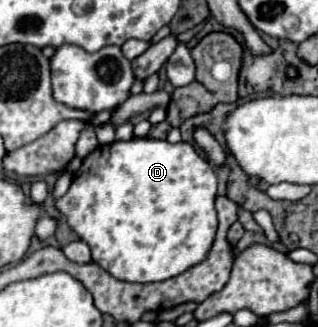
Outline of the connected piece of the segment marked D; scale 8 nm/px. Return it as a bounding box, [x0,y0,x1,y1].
[56,137,218,283]

